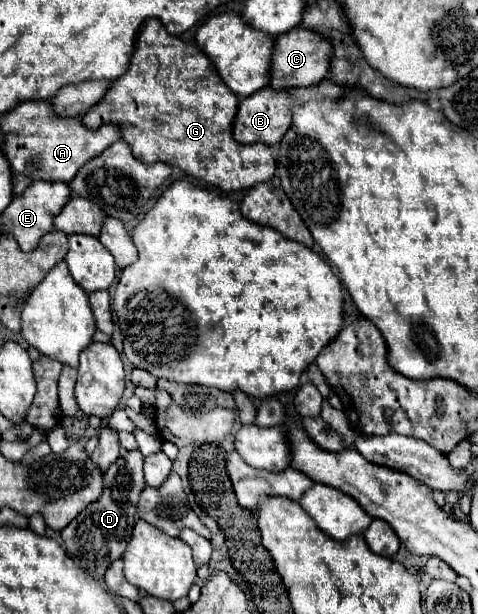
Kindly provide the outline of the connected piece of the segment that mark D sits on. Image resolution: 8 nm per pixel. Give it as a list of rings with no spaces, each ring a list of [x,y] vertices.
[[[129,450],[119,456],[103,474],[103,494],[91,506],[87,506],[67,528],[61,530],[67,554],[71,560],[95,580],[101,580],[111,562],[123,556],[127,542],[135,526],[135,506],[139,492],[145,488],[143,480],[143,456],[139,450]]]

